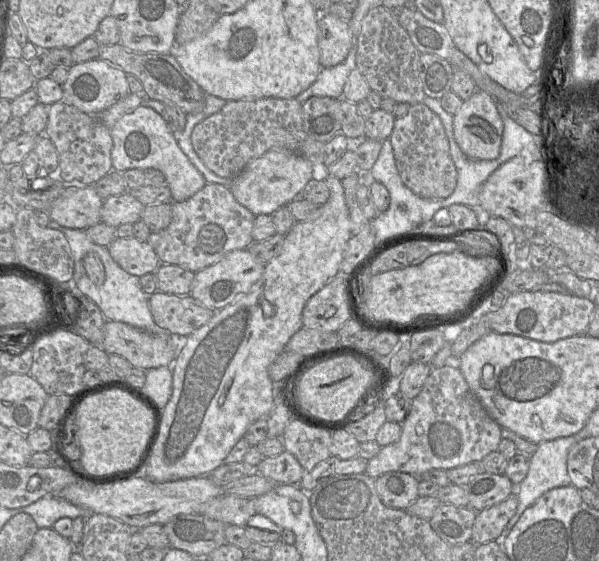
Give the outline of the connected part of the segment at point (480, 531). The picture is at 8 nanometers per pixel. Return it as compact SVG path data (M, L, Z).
M515 493L504 501L477 512L471 541L477 545L495 541L517 510Z

